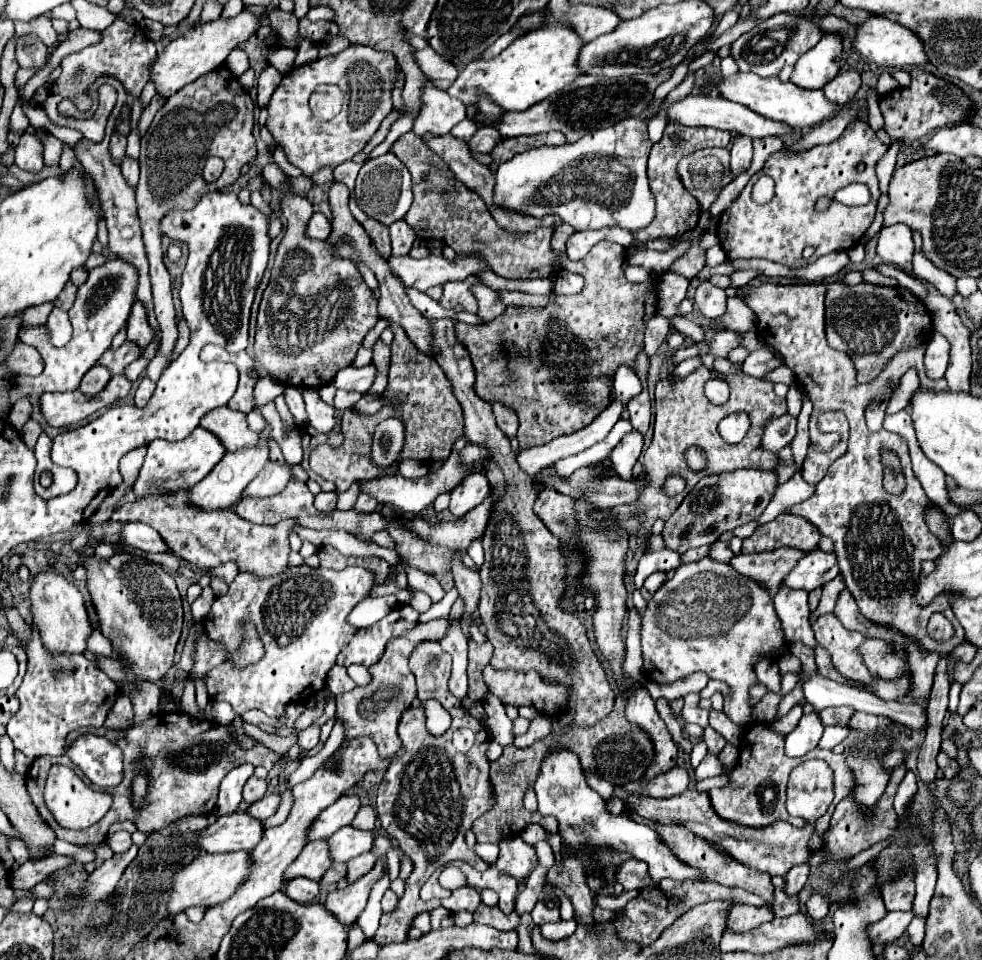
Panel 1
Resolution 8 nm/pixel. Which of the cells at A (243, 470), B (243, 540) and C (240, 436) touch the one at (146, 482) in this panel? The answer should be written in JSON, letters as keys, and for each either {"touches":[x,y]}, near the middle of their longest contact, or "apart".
{"A":{"touches":[210,471]},"B":{"touches":[163,491]},"C":{"touches":[215,435]}}

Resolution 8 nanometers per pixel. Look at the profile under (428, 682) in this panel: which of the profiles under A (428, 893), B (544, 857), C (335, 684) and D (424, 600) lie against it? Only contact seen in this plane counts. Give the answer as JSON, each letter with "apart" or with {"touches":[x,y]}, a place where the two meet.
{"A":{"touches":[439,898]},"B":"apart","C":"apart","D":"apart"}

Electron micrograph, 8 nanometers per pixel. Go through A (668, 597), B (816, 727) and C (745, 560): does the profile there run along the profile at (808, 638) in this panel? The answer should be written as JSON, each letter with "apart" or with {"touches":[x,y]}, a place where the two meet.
{"A":{"touches":[779,619]},"B":"apart","C":{"touches":[777,588]}}

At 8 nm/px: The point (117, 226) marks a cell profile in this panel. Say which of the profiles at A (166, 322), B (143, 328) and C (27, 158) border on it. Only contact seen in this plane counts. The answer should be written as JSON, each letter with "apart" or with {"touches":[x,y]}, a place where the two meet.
{"A":{"touches":[144,248]},"B":{"touches":[144,304]},"C":"apart"}

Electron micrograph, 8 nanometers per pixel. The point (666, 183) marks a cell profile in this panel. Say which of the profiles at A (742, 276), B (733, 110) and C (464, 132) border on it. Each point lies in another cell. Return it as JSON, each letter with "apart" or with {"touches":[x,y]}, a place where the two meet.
{"A":"apart","B":{"touches":[699,126]},"C":"apart"}

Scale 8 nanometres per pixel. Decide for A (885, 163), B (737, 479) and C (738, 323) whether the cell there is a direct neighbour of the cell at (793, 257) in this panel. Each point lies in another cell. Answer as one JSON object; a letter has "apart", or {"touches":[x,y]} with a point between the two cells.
{"A":{"touches":[876,173]},"B":"apart","C":"apart"}

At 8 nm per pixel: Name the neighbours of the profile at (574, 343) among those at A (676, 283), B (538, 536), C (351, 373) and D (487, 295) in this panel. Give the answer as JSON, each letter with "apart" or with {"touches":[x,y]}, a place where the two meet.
{"A":{"touches":[657,294]},"B":{"touches":[472,366]},"C":"apart","D":{"touches":[497,316]}}

